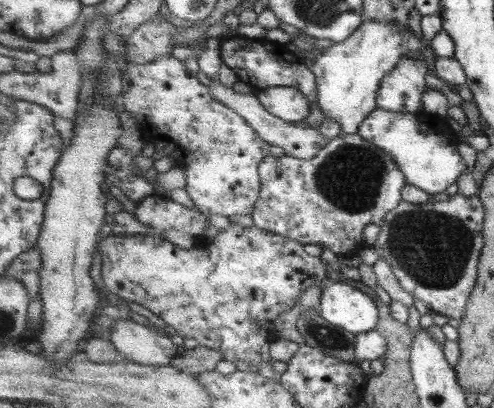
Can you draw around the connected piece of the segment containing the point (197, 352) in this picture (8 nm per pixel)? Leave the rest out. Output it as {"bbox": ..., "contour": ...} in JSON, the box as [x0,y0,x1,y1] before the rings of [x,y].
{"bbox":[173,345,223,376],"contour":[[[198,345],[190,350],[186,350],[185,354],[181,354],[181,357],[177,356],[173,360],[173,365],[197,376],[206,371],[215,371],[217,365],[223,359],[223,354],[220,351]]]}

